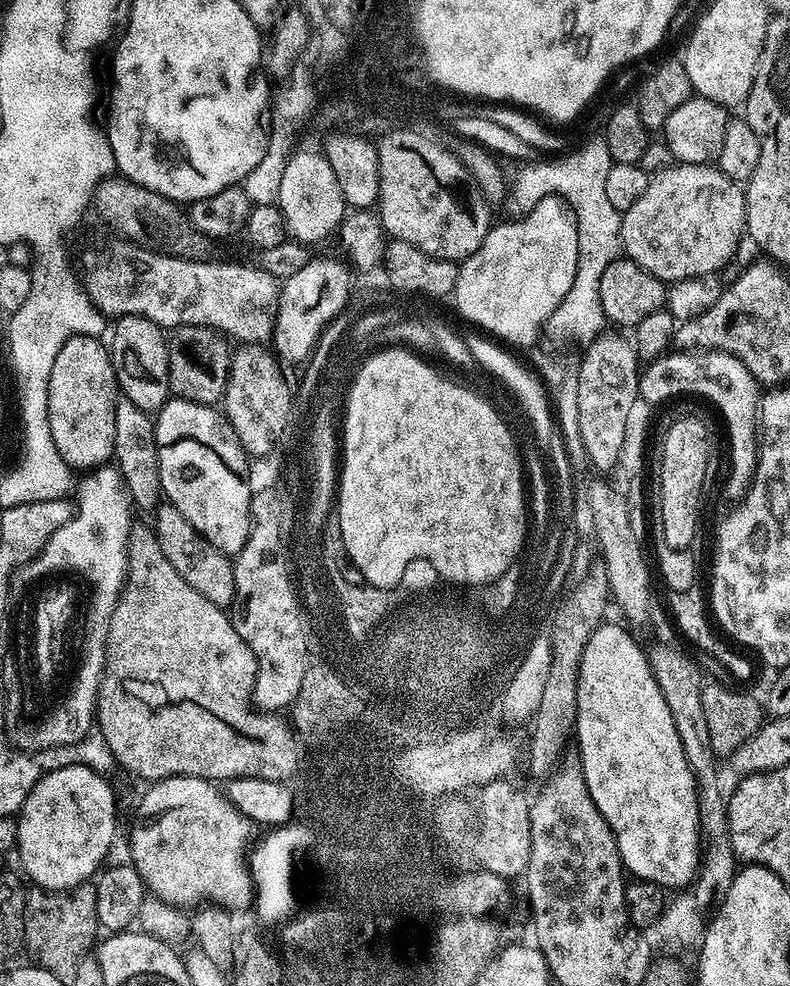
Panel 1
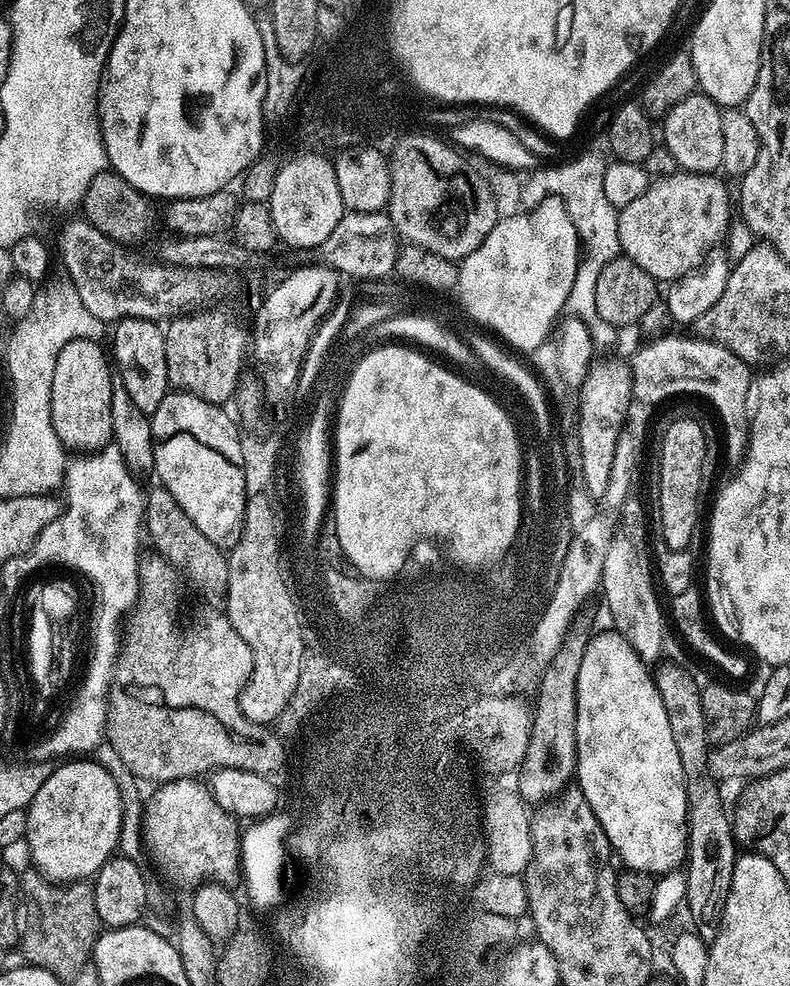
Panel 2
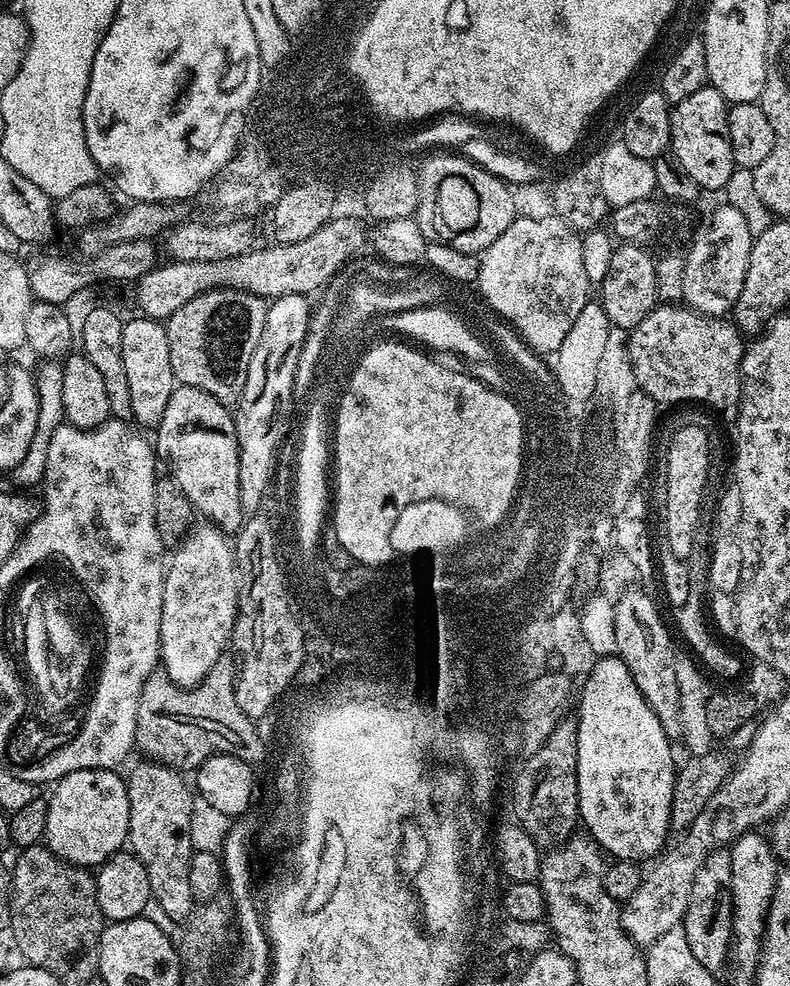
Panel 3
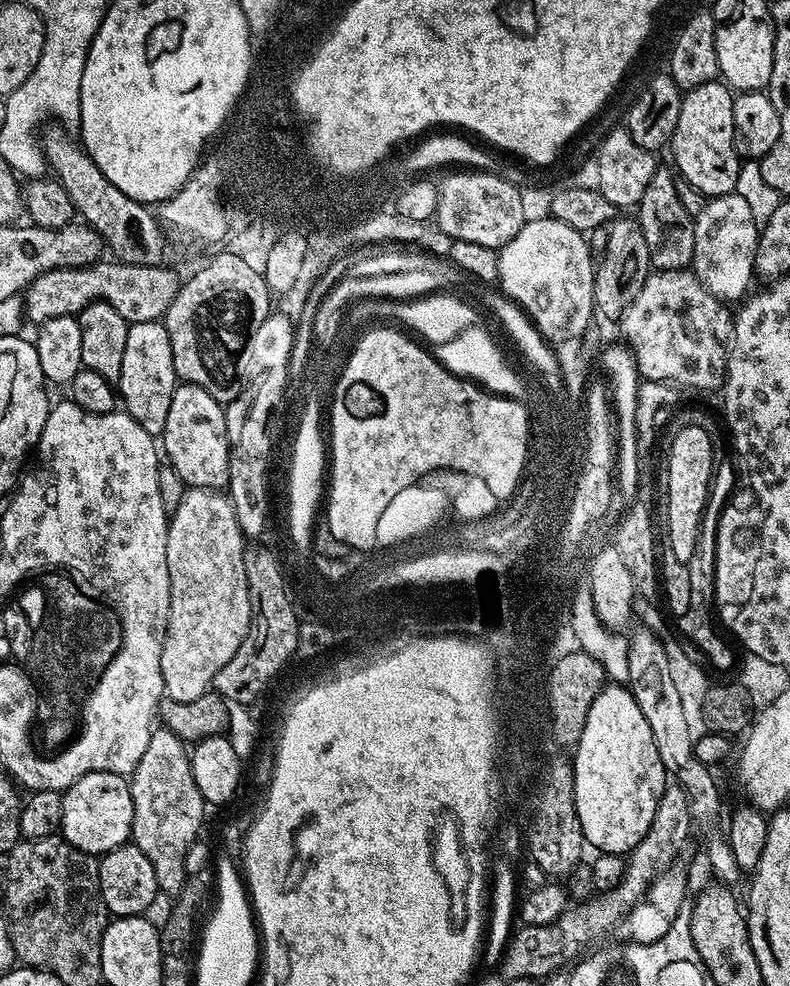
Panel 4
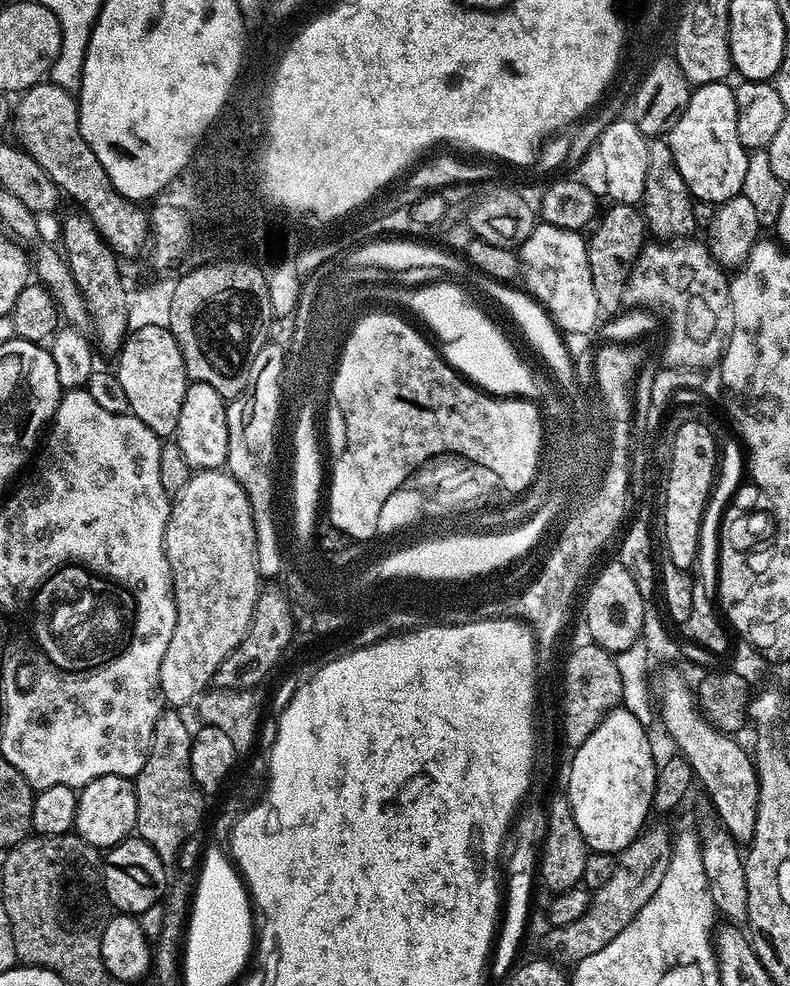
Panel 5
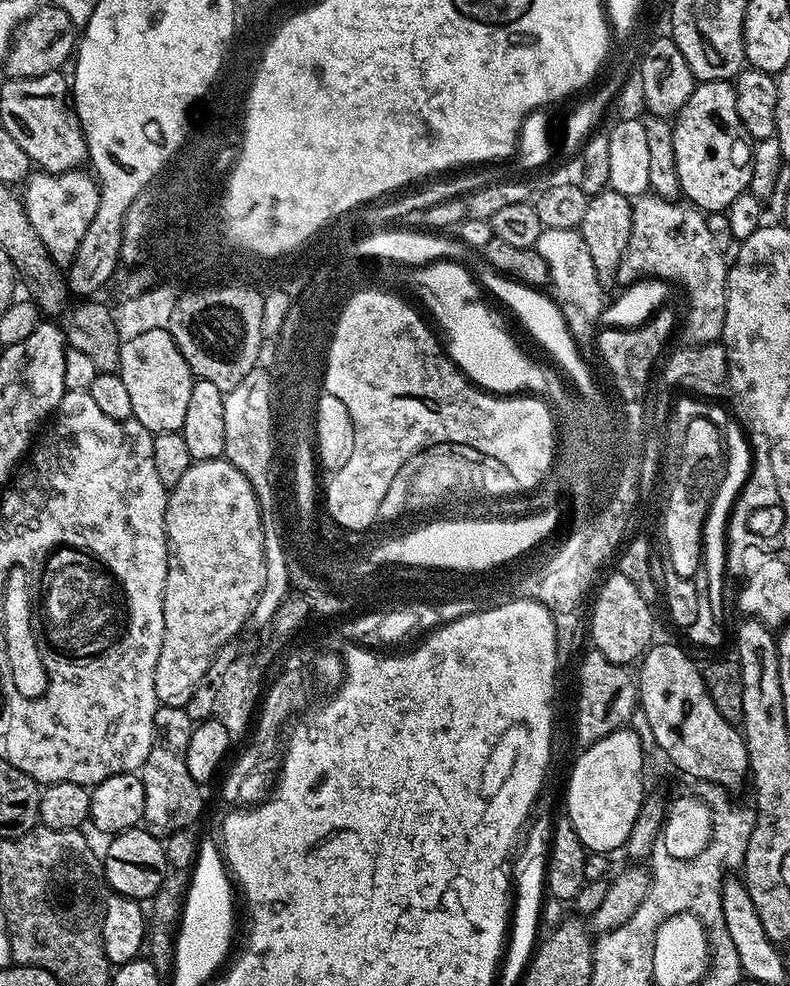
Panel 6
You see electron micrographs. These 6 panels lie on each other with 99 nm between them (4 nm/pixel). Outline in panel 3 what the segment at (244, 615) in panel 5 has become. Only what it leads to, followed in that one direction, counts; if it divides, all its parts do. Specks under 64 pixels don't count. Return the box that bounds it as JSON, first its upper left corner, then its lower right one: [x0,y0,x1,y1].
[159,522,238,688]

